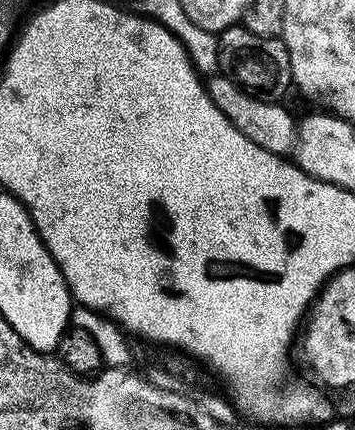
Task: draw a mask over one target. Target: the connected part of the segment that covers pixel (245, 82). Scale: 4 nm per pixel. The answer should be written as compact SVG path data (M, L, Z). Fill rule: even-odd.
M242 24L218 31L217 37L219 39L219 69L222 77L231 78L241 89L248 90L254 98L260 98L266 102L279 102L286 96L287 89L292 89L291 61L282 37L257 36L246 30Z

